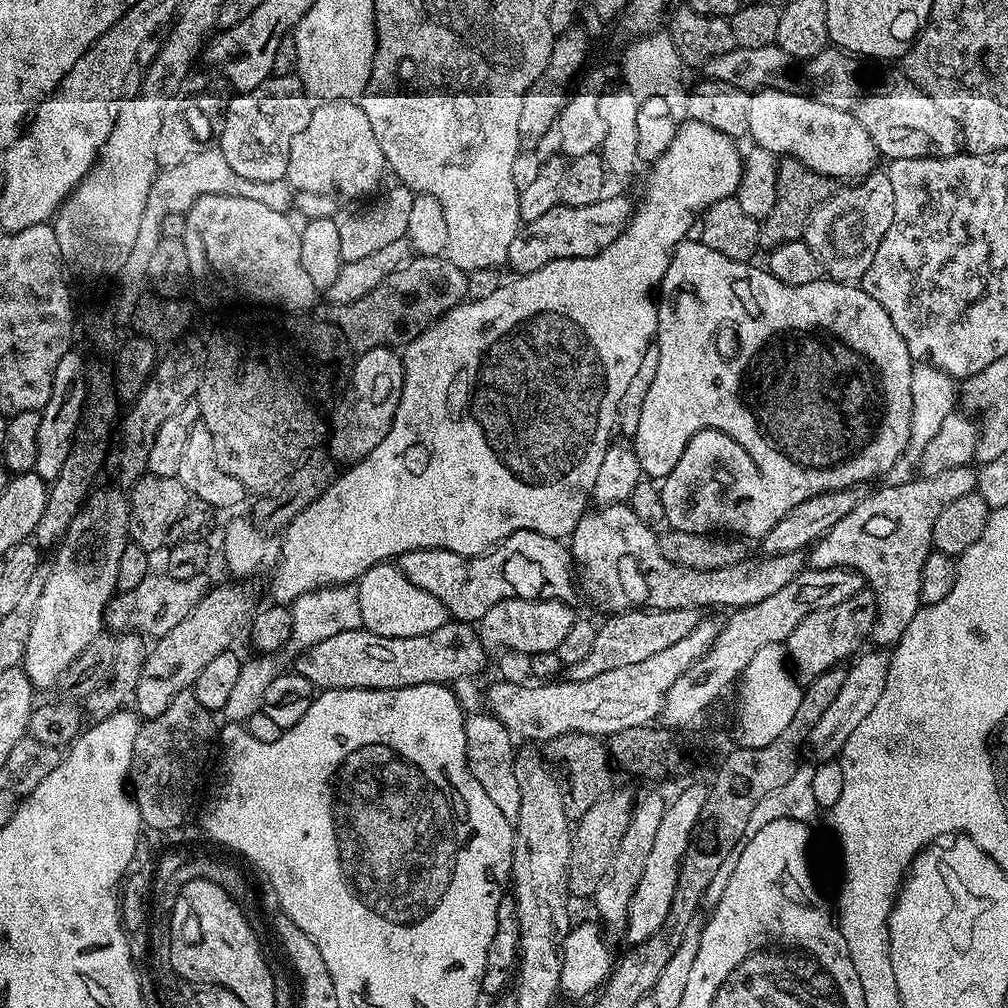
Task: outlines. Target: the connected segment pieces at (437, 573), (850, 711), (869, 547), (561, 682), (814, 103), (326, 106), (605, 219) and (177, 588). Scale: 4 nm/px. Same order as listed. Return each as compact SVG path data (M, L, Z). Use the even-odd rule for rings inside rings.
M518 530L480 556L463 556L441 548L410 550L398 557L398 567L406 578L410 578L410 582L414 582L414 586L426 590L426 594L434 594L434 598L446 606L449 617L456 622L479 622L490 606L498 606L498 602L510 598L572 602L576 592L578 596L578 572L569 545L563 539L538 534L534 530Z
M884 650L872 651L876 652L866 653L867 651L865 651L847 665L846 682L842 682L842 690L838 690L838 698L834 698L833 704L822 713L822 718L818 718L818 722L814 722L806 744L810 752L812 748L817 761L839 757L840 751L846 746L846 738L850 738L850 734L854 734L854 729L865 720L866 714L870 714L870 710L874 710L878 698L882 698L890 656Z
M969 465L954 466L954 470L942 470L942 474L933 476L920 476L916 480L908 480L905 484L892 484L889 488L880 488L876 493L865 495L864 501L842 522L834 522L826 535L820 537L811 545L806 556L808 568L826 570L827 568L846 568L850 572L857 572L864 580L867 591L876 596L876 621L872 627L871 643L876 646L895 646L906 634L906 626L914 622L914 614L922 606L920 603L920 591L922 590L922 566L926 562L928 553L933 551L932 535L934 534L934 522L938 514L950 506L962 494L970 494L977 491L975 471Z
M701 622L686 638L674 642L670 650L650 654L650 658L634 666L606 670L606 674L586 678L586 682L560 678L555 682L515 685L500 678L488 688L486 708L513 737L520 739L521 736L524 742L547 742L571 732L607 738L618 730L630 730L630 726L651 725L660 715L670 686L708 653L713 639L714 632L707 628L707 623Z
M763 88L761 92L753 92L750 98L750 126L747 135L752 136L751 143L757 148L765 148L779 154L781 157L798 158L818 174L830 176L837 182L856 182L877 171L878 153L870 134L866 134L866 126L858 122L855 111L834 110L834 106L826 106L821 100L811 95L800 96L799 91L783 92Z
M326 100L313 107L306 130L302 130L302 134L294 137L294 142L290 145L286 179L296 192L317 192L345 198L344 196L364 196L372 191L375 193L381 187L379 184L384 172L386 176L382 146L378 146L378 138L374 138L370 118L366 118L363 107L351 100Z
M611 196L590 206L570 206L562 202L554 206L554 210L542 214L542 218L534 218L534 222L524 224L514 242L510 242L507 267L513 268L513 273L528 276L555 260L590 258L606 250L606 246L622 234L634 211L633 201L628 201L624 196Z
M150 574L142 578L142 582L134 586L134 590L113 595L112 601L104 610L105 625L109 629L112 627L111 631L116 634L135 632L148 638L158 638L174 630L174 626L178 626L178 622L182 622L182 618L186 618L186 614L190 614L194 606L198 606L210 587L209 581L206 581L204 576L183 580L167 574Z

